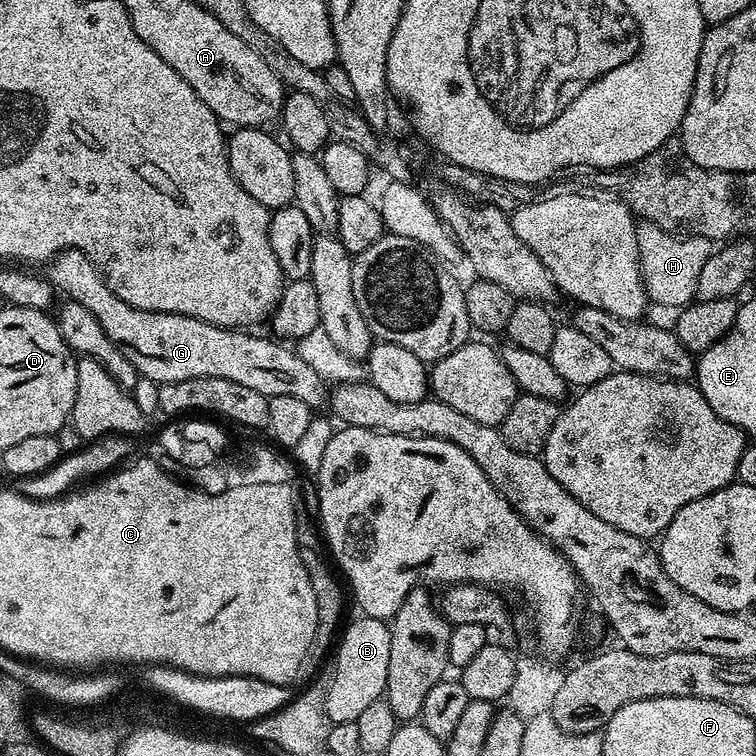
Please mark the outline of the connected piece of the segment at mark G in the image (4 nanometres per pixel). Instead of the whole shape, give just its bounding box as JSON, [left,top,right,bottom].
[46,248,326,410]

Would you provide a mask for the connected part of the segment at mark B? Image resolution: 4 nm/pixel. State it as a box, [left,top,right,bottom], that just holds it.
[326,615,392,724]

